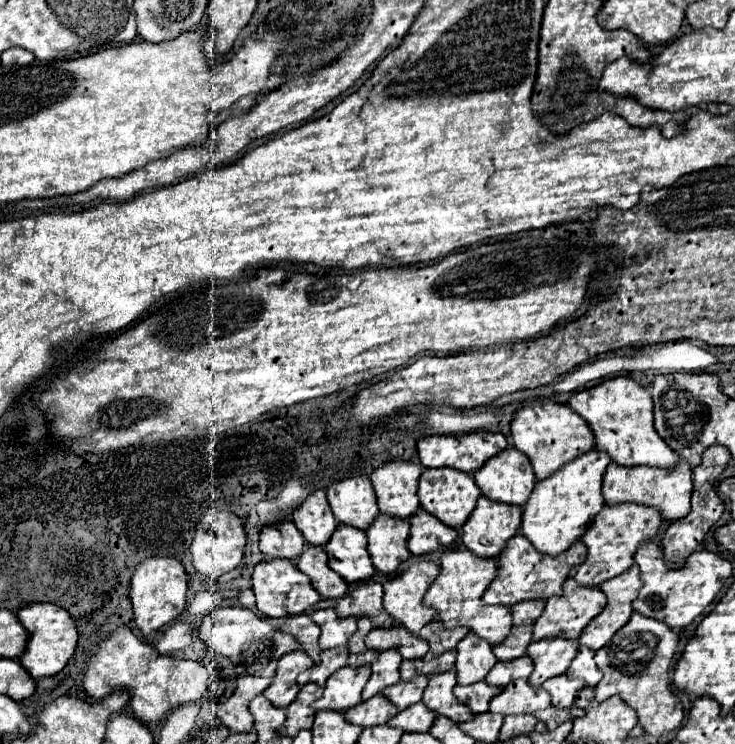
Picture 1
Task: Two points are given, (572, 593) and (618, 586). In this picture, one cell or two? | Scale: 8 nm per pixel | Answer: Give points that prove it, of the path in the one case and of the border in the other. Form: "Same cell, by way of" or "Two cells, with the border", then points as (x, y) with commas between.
Two cells, with the border (579, 642), (583, 629), (603, 611), (607, 604), (607, 596), (601, 591), (600, 587)

